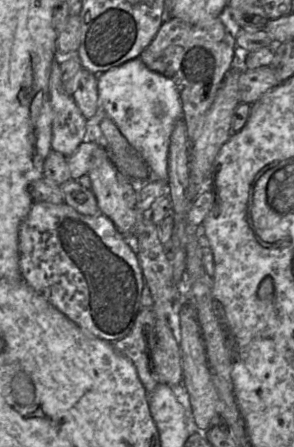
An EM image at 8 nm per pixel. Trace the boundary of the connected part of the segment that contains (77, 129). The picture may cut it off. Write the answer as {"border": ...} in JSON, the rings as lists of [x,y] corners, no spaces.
{"border":[[[57,55],[54,59],[48,82],[49,96],[53,109],[51,150],[68,158],[74,153],[80,143],[91,134],[91,123],[84,118],[71,95],[63,88],[59,68],[61,58],[61,56]]]}

